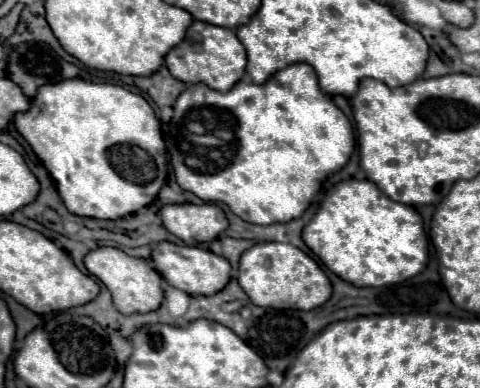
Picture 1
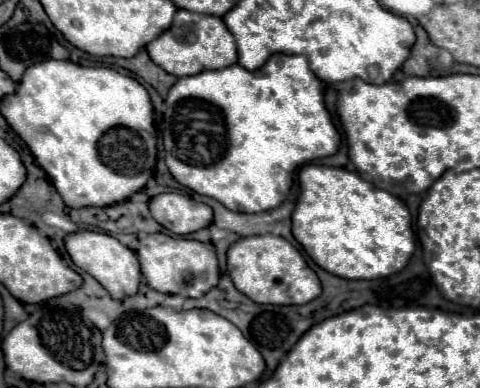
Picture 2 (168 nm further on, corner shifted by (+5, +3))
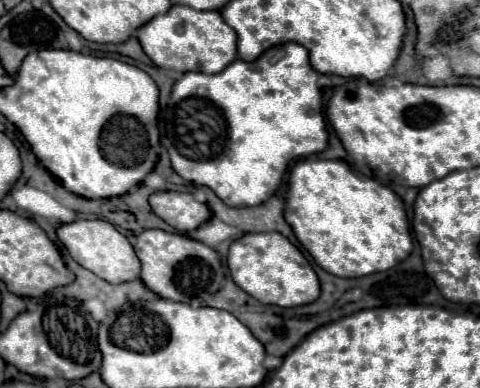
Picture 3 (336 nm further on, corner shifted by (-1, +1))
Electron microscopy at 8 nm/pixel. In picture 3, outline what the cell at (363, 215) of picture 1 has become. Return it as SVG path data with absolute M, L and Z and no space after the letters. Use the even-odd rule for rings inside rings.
M297 161L289 175L285 219L319 267L337 277L365 277L387 271L413 251L403 201L385 185L355 171L345 161Z

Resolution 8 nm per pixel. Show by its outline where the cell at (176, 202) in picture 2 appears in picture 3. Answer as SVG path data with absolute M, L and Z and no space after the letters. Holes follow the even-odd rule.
M159 191L149 197L149 203L157 217L161 217L165 223L169 223L181 233L197 229L211 217L209 207L205 203L195 201L191 193Z

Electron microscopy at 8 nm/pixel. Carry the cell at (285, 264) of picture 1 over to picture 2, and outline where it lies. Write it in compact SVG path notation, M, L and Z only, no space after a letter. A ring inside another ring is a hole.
M253 235L235 241L227 249L227 271L235 287L255 303L305 305L321 295L319 277L305 263L299 249L277 235Z

